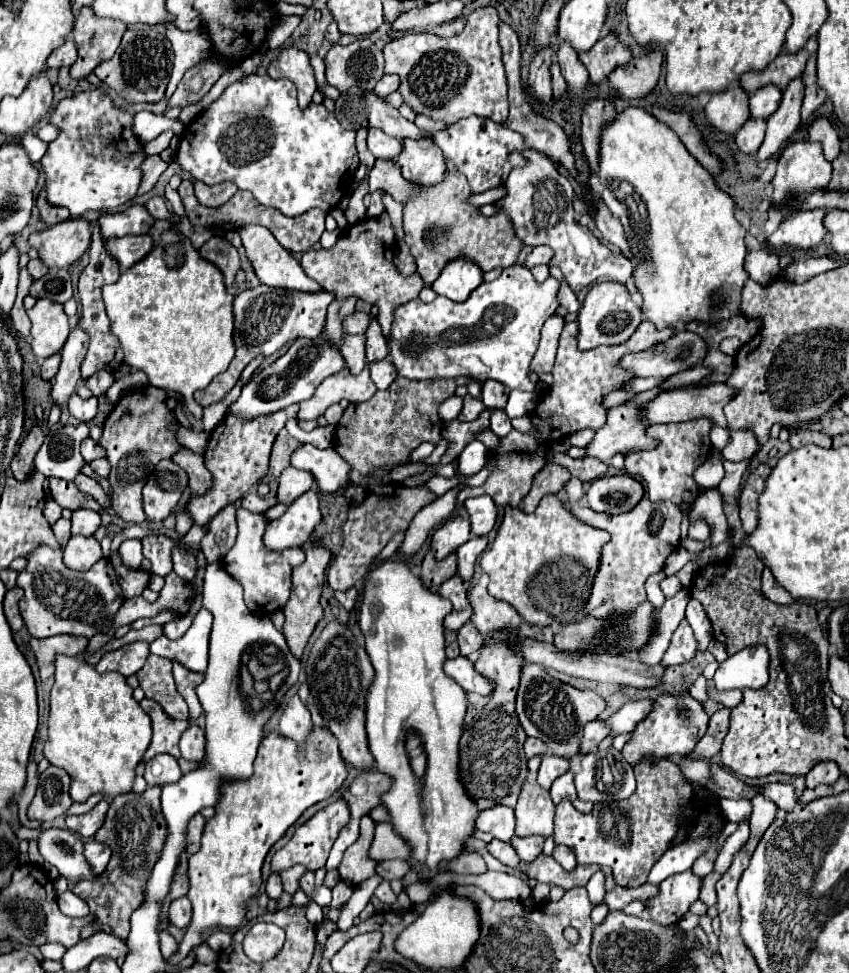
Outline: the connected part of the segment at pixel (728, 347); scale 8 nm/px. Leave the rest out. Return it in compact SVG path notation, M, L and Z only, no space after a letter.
M726 337L722 343L720 343L720 349L728 355L736 355L738 349L742 347L742 341L738 337Z

